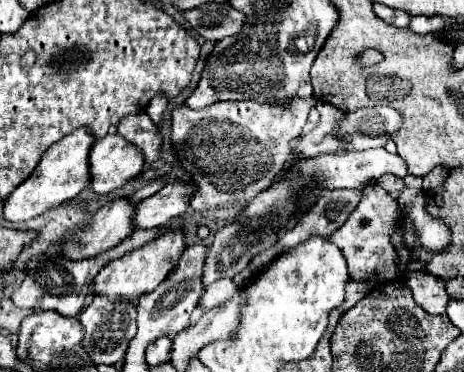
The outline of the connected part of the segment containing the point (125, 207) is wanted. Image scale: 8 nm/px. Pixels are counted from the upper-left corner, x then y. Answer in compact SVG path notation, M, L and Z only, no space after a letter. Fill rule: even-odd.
M129 196L105 204L93 216L91 224L65 244L65 256L71 260L93 258L127 240L135 232L135 206Z

